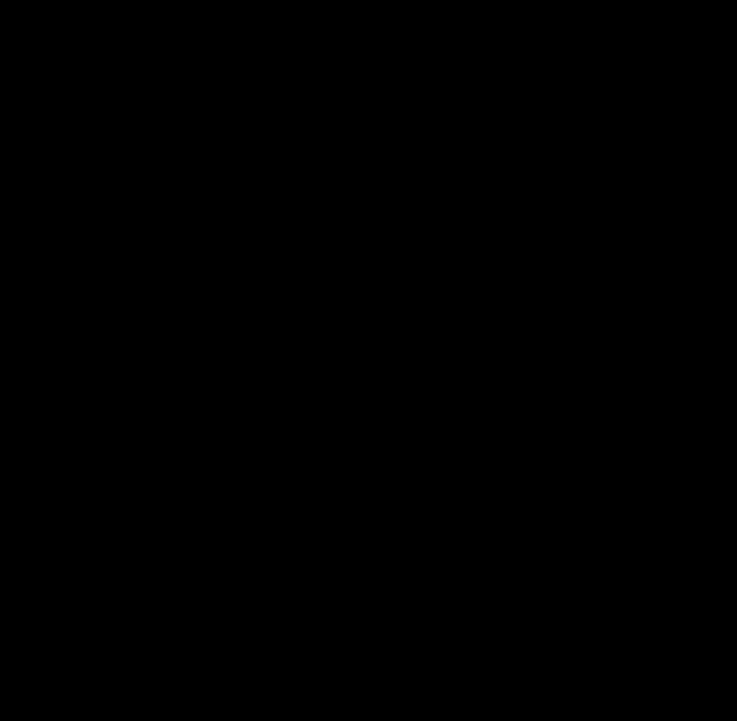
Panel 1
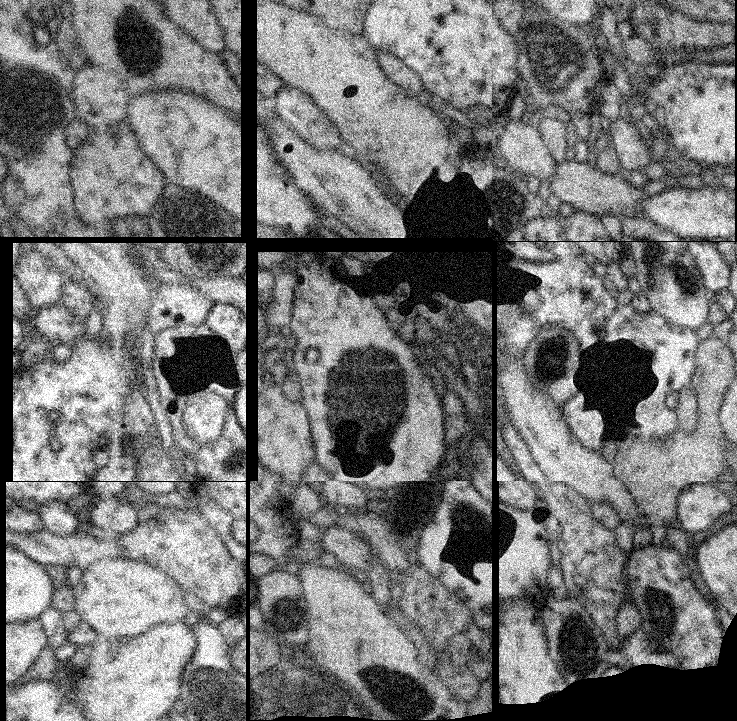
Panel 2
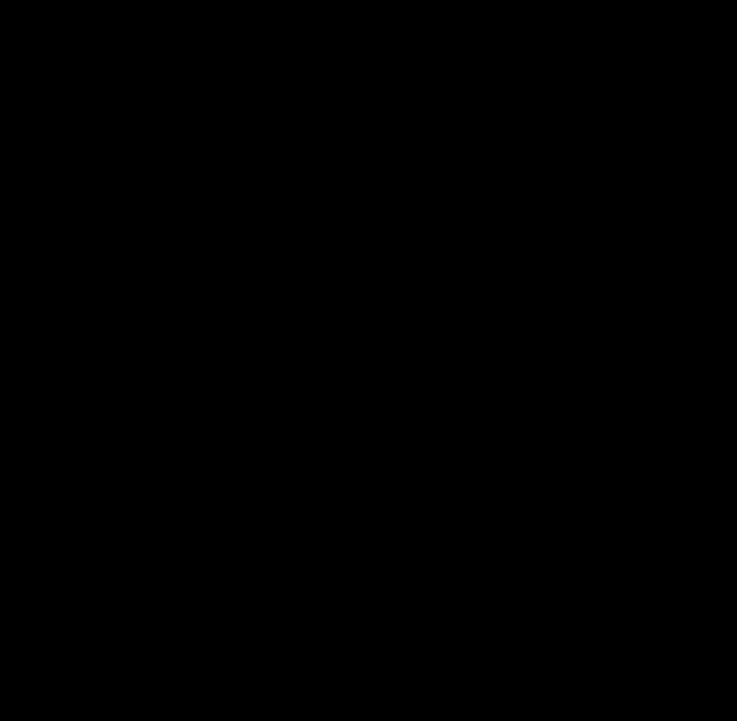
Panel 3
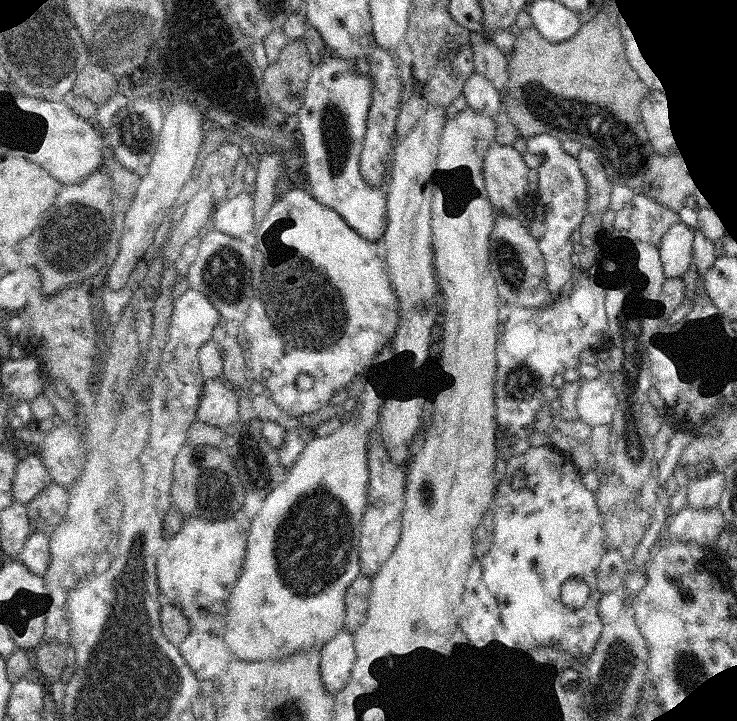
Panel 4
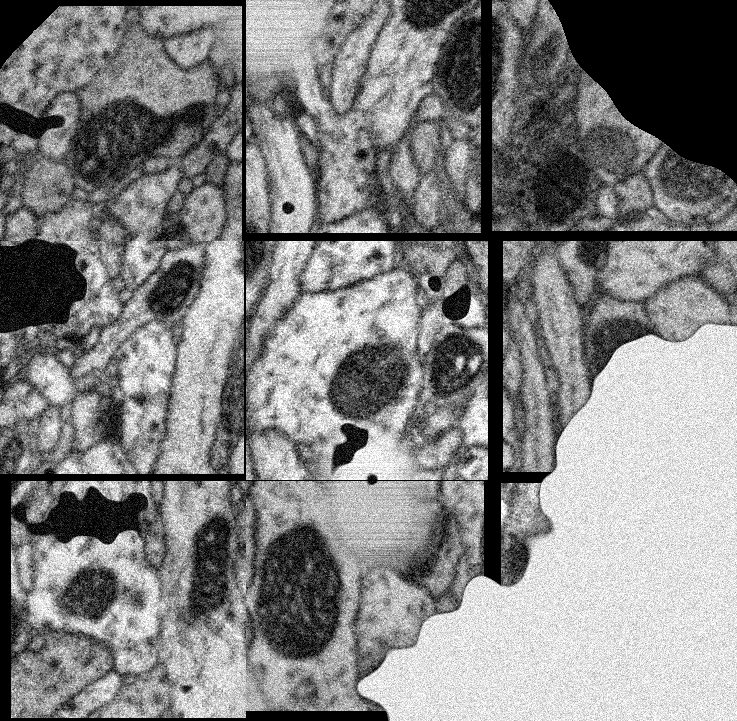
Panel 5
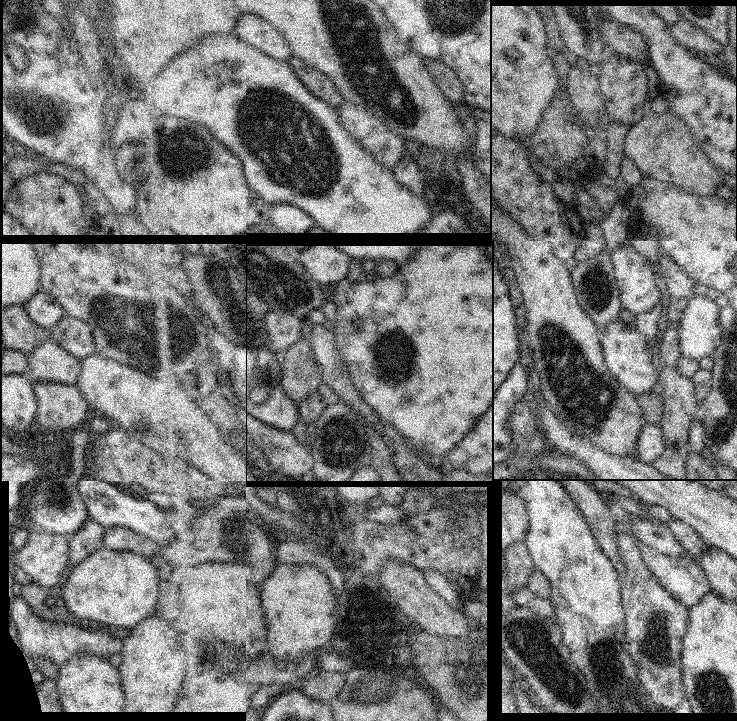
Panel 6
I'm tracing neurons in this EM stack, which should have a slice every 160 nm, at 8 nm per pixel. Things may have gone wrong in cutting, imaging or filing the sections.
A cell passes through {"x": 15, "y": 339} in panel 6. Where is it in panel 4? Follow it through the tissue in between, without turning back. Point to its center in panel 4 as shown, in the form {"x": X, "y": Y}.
{"x": 15, "y": 525}

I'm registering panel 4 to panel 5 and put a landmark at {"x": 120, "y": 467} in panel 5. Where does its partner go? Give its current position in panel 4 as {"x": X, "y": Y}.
{"x": 525, "y": 463}

